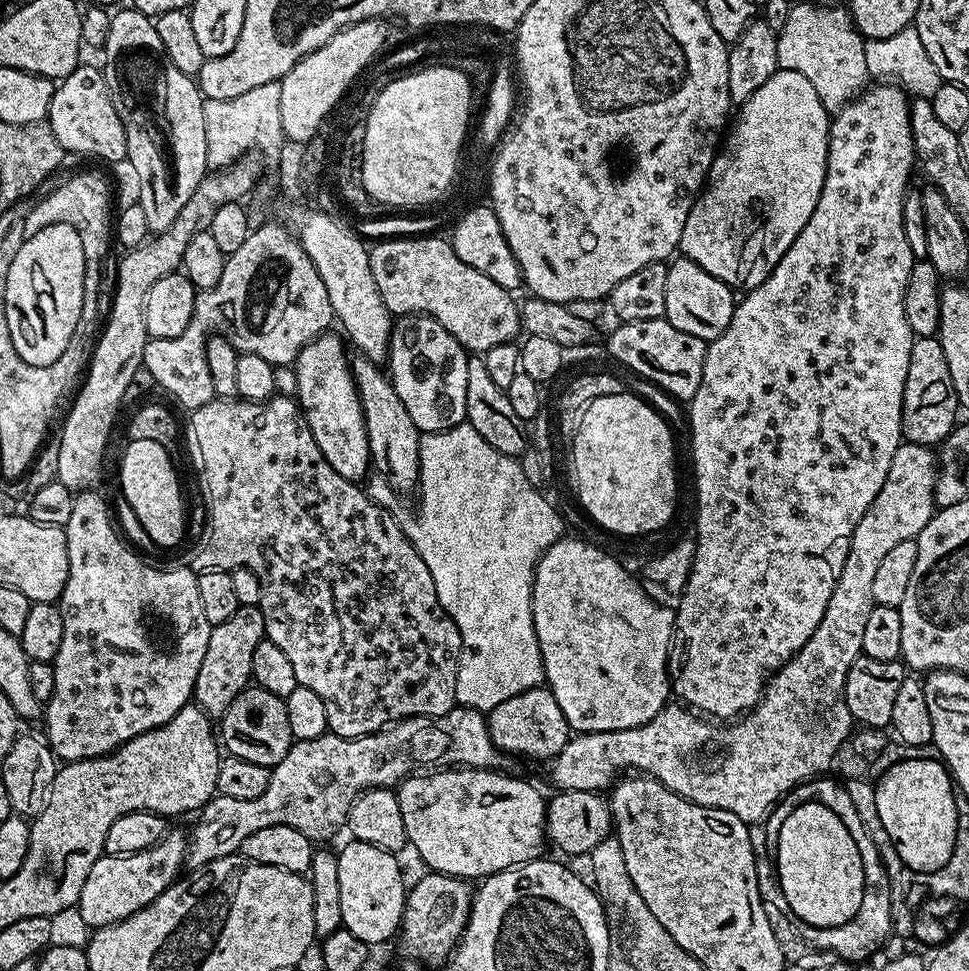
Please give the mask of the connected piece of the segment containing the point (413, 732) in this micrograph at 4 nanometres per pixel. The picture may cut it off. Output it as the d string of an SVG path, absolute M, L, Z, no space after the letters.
M454 706L446 714L441 716L408 716L405 720L398 720L388 725L386 728L380 729L379 732L372 732L369 736L334 736L325 734L318 738L310 738L309 740L298 740L293 743L292 748L286 754L286 758L282 758L282 762L278 762L275 768L271 769L272 777L266 786L266 790L262 790L262 794L258 794L258 798L253 800L243 800L242 798L230 798L229 796L221 796L219 794L212 797L207 804L204 805L202 811L199 813L196 825L192 828L192 836L187 837L186 840L186 860L190 865L193 864L196 870L203 869L205 866L211 865L214 860L224 860L228 858L231 852L239 853L244 846L244 840L250 834L254 834L254 830L262 830L266 826L274 826L275 824L285 824L286 826L294 826L294 830L298 830L302 834L306 834L306 838L313 842L328 842L332 835L335 834L339 828L343 829L348 823L348 815L354 806L354 802L361 796L362 793L367 792L369 788L390 788L395 789L397 786L404 783L409 776L417 774L427 774L437 770L446 768L486 768L491 769L492 764L496 760L498 748L492 742L492 731L488 728L487 715L478 708L465 708L463 706Z

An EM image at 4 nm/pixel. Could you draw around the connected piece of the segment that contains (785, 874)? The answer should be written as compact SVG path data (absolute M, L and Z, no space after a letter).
M804 804L782 825L774 843L774 873L788 903L787 911L801 925L842 926L862 906L863 870L858 848L837 814L824 804Z

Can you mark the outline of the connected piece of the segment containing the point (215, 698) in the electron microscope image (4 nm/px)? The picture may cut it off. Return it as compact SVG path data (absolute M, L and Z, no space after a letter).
M241 607L226 618L226 622L215 625L210 634L210 640L206 642L206 654L202 657L202 664L198 666L198 676L196 678L196 691L194 693L194 703L197 708L202 709L210 718L223 717L225 710L238 698L238 694L249 687L252 680L252 663L254 662L254 646L258 646L260 640L265 639L264 616L259 607Z

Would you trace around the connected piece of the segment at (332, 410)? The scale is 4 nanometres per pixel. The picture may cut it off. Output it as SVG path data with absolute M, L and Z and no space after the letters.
M323 332L313 336L296 353L294 396L310 426L310 434L314 434L314 442L318 442L318 450L322 450L322 458L326 458L326 462L330 462L330 466L334 466L342 478L360 482L368 468L370 472L373 463L364 401L352 371L350 356L344 353L345 337Z

